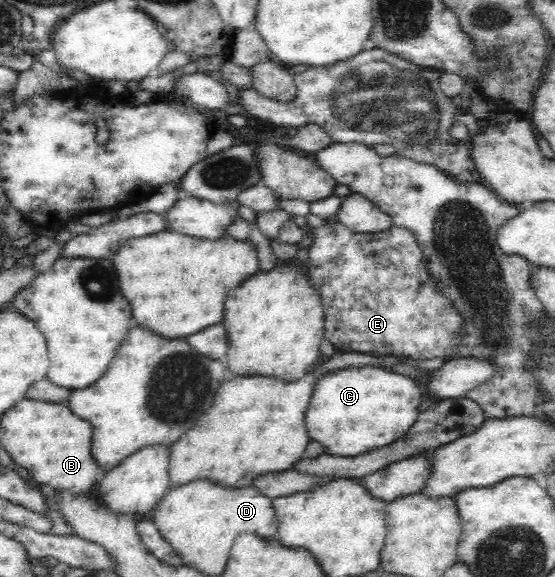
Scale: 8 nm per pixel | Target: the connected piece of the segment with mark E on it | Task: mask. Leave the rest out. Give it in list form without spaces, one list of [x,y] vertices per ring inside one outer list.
[[[339,221],[308,231],[313,239],[308,246],[306,269],[311,282],[317,284],[325,308],[327,341],[341,351],[401,355],[415,360],[452,357],[461,343],[465,320],[429,274],[425,255],[412,231],[393,224],[385,231],[357,233]]]

